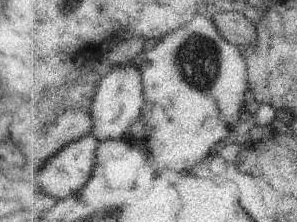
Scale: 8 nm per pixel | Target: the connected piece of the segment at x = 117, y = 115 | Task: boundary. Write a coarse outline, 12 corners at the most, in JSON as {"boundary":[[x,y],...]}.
{"boundary":[[139,62],[113,67],[96,88],[94,134],[125,139],[143,118]]}

